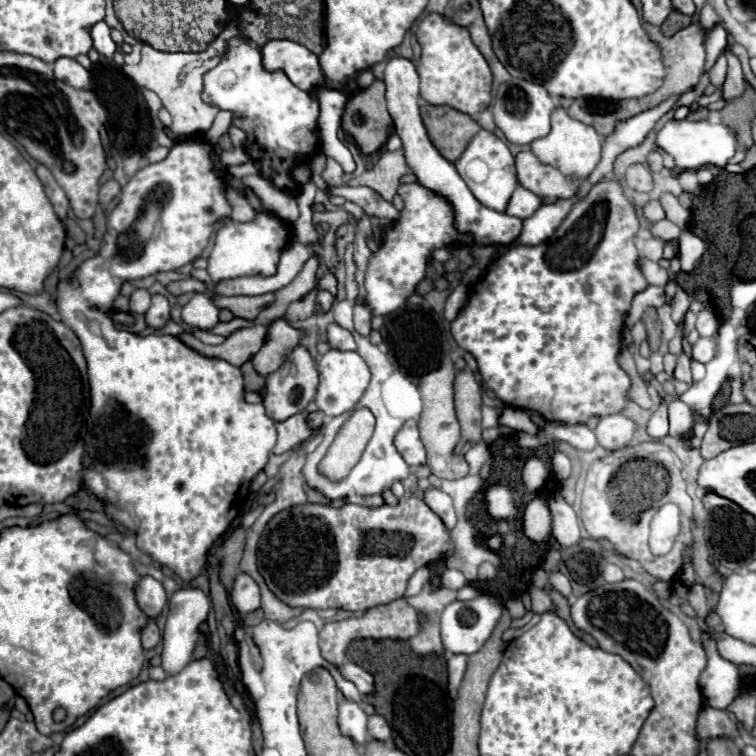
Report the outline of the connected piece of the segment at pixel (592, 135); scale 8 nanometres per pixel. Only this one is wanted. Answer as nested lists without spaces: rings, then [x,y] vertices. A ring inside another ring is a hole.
[[[556,108],[552,112],[552,130],[548,136],[538,138],[530,144],[532,152],[540,158],[540,162],[544,164],[552,164],[556,168],[560,168],[564,174],[572,174],[576,178],[586,178],[596,164],[600,162],[600,152],[602,152],[602,138],[596,134],[596,130],[584,122],[578,122],[574,118],[568,116],[568,112],[564,108]]]

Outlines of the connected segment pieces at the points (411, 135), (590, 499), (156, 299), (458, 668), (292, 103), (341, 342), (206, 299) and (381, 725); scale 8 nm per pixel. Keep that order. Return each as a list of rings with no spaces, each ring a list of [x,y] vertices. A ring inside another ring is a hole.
[[[406,58],[388,60],[386,70],[384,70],[384,84],[386,84],[388,112],[394,120],[394,130],[402,140],[406,164],[408,164],[410,172],[416,176],[416,182],[420,186],[428,188],[430,192],[434,192],[436,196],[444,198],[452,206],[454,228],[460,234],[470,234],[474,238],[476,246],[506,246],[506,244],[512,244],[522,232],[522,220],[482,206],[472,196],[466,182],[460,178],[456,166],[452,162],[448,162],[446,158],[442,158],[440,152],[432,146],[432,142],[426,134],[426,128],[422,124],[422,116],[420,116],[420,104],[418,104],[420,102],[420,90],[418,90],[416,66]]]
[[[642,442],[638,446],[610,452],[588,468],[582,504],[582,522],[594,540],[610,540],[620,554],[638,560],[648,574],[666,582],[676,576],[678,568],[682,566],[682,552],[692,544],[692,498],[686,494],[686,482],[682,480],[680,470],[680,460],[662,442]],[[666,502],[680,506],[684,516],[684,530],[672,552],[666,556],[654,556],[648,546],[650,520],[654,512]]]
[[[160,294],[152,296],[152,306],[150,310],[146,312],[146,324],[154,330],[160,330],[166,326],[166,322],[170,320],[170,306],[168,306],[168,300]]]
[[[448,656],[448,694],[454,700],[466,672],[466,656]]]
[[[246,38],[232,40],[220,64],[204,76],[204,100],[220,110],[234,112],[234,126],[248,134],[246,150],[250,158],[262,164],[266,176],[272,174],[276,188],[294,192],[296,184],[290,178],[290,170],[320,148],[316,134],[318,102],[308,92],[296,88],[286,74],[266,72],[260,62],[260,48]]]
[[[336,324],[328,326],[328,344],[330,348],[336,348],[336,350],[356,350],[356,342],[352,334]]]
[[[194,294],[190,302],[182,308],[182,320],[188,326],[210,330],[218,322],[218,308],[214,306],[212,298],[208,294]]]
[[[374,714],[374,716],[368,718],[368,734],[370,734],[372,740],[388,742],[390,736],[392,736],[392,730],[390,730],[390,726],[386,724],[384,718],[380,718],[378,714]]]

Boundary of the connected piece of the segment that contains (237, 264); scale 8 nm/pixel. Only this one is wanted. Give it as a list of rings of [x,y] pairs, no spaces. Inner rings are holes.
[[[262,212],[256,216],[254,222],[240,224],[222,220],[220,230],[216,232],[216,242],[208,258],[208,274],[214,282],[226,280],[226,278],[236,278],[236,276],[250,276],[250,274],[262,274],[262,276],[272,276],[276,272],[276,262],[280,258],[280,250],[288,244],[290,238],[290,228],[282,228],[284,222],[268,212]]]

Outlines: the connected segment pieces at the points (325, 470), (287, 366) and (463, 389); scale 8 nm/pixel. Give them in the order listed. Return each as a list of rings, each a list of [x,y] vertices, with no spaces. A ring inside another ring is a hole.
[[[364,408],[354,410],[354,414],[340,428],[328,454],[320,462],[320,472],[332,480],[348,476],[348,472],[360,460],[372,432],[374,432],[372,412]]]
[[[296,346],[288,358],[284,360],[284,364],[272,372],[270,376],[266,376],[266,396],[264,396],[264,408],[268,410],[268,416],[274,418],[276,422],[290,418],[302,410],[306,410],[306,406],[314,400],[318,388],[318,370],[316,364],[308,352],[306,346]]]
[[[464,368],[456,374],[454,380],[454,402],[456,416],[462,428],[462,442],[480,442],[482,426],[480,426],[480,408],[482,408],[482,392],[474,380],[472,370]]]

